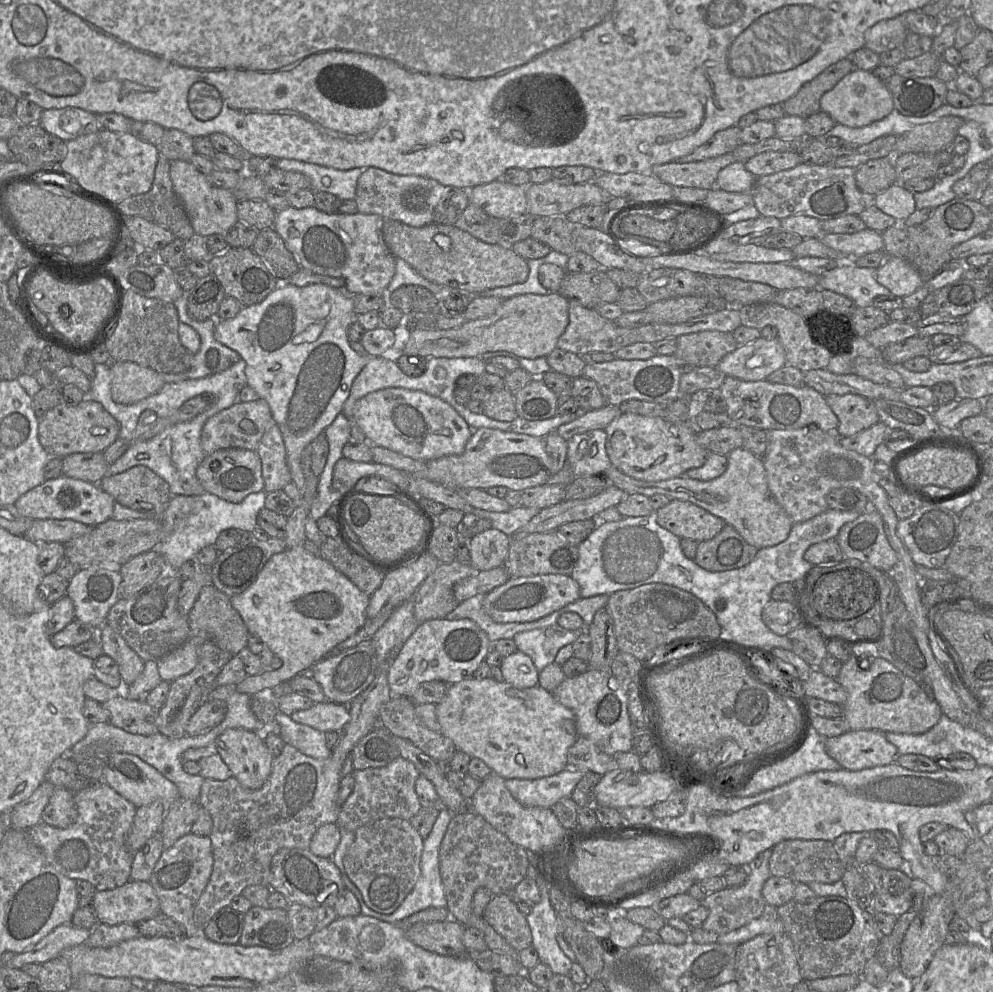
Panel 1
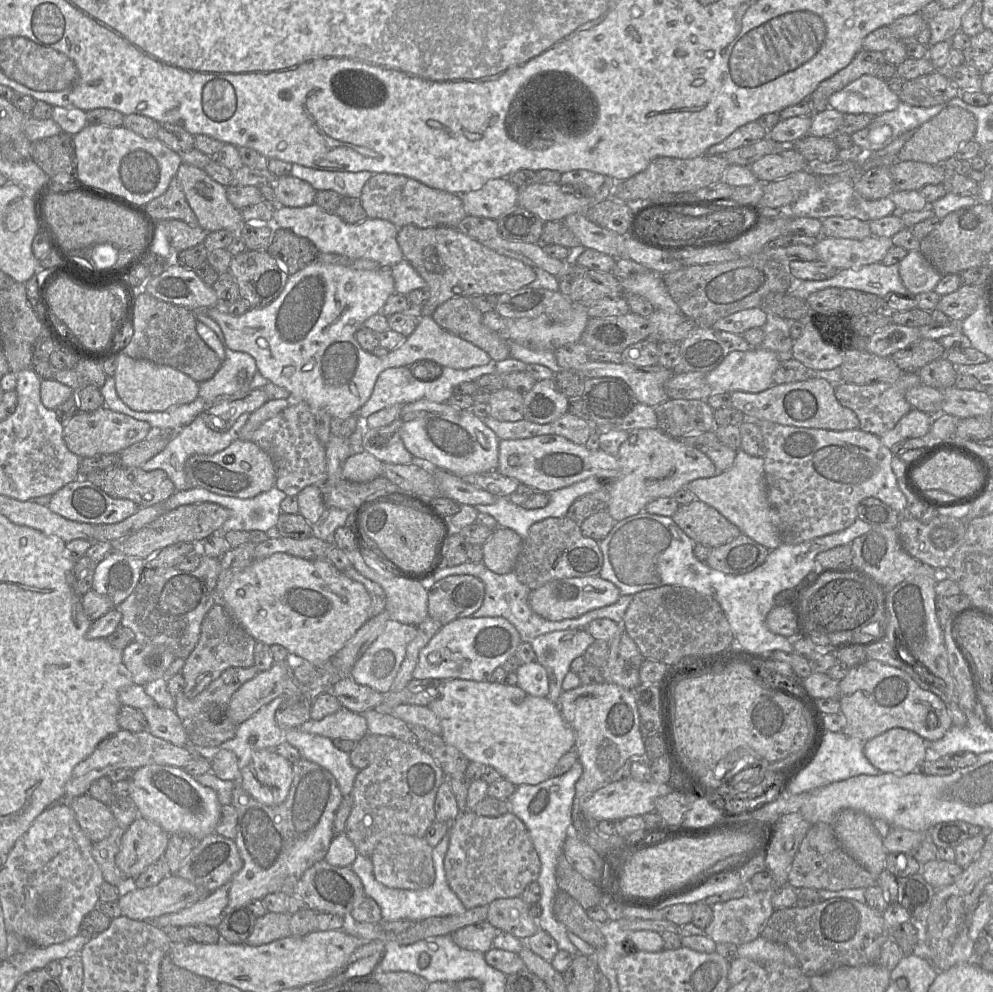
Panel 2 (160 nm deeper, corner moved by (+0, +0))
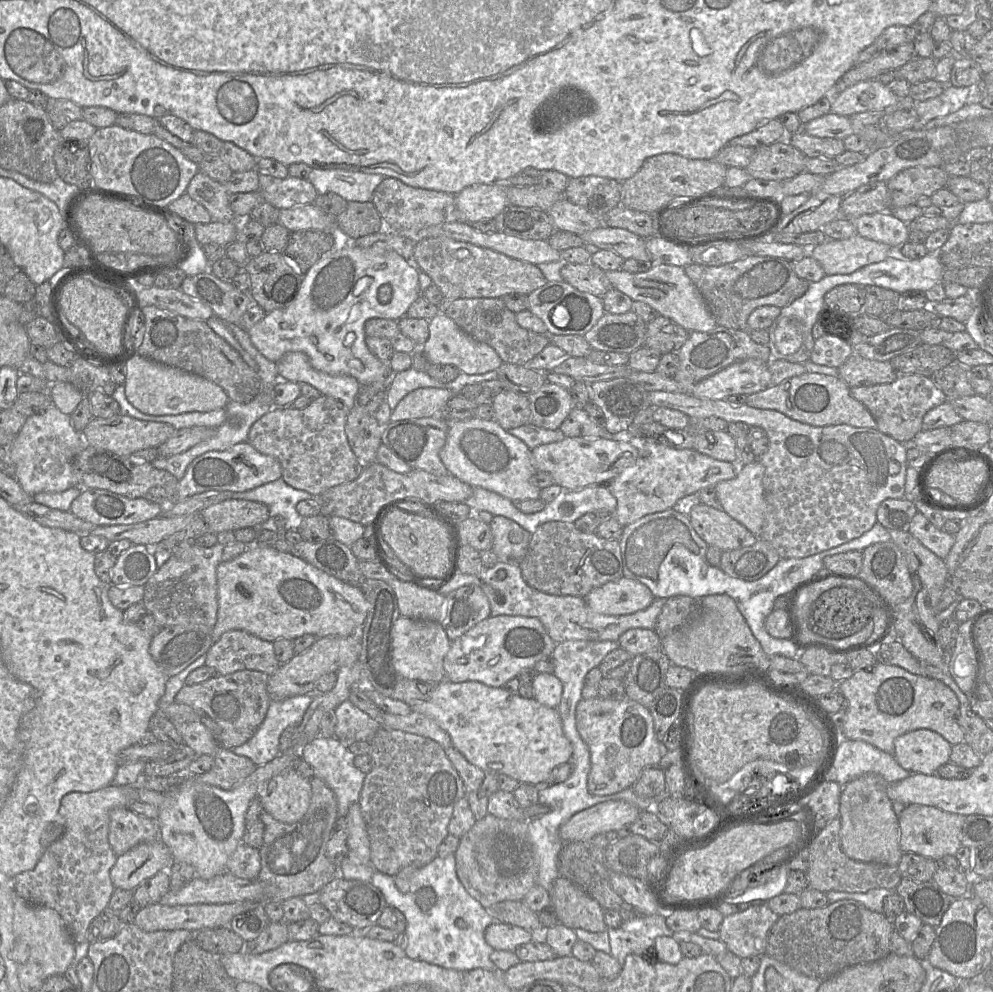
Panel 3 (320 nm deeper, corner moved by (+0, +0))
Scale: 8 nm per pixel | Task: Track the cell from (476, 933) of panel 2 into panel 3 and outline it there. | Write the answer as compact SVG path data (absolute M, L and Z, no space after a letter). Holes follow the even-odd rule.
M493 922L485 929L484 939L494 950L514 952L518 946L537 939L537 932L510 924Z

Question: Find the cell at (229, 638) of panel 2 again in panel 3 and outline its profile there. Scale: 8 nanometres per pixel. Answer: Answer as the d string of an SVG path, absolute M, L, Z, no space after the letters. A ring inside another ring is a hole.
M230 630L223 633L205 653L205 666L213 668L217 675L232 674L242 670L260 671L274 674L281 664L276 659L272 642L262 640L242 630Z

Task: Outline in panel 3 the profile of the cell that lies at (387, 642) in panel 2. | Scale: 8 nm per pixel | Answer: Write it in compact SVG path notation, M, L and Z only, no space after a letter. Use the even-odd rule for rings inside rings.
M400 616L392 628L392 664L397 673L407 679L439 683L446 680L444 658L451 640L443 626L436 621L412 619Z

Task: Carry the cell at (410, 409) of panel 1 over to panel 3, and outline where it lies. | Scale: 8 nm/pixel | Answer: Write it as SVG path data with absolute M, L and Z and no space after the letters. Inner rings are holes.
M473 417L450 422L440 459L452 476L472 488L483 488L511 501L539 499L540 489L530 483L530 478L536 473L531 450L494 420Z

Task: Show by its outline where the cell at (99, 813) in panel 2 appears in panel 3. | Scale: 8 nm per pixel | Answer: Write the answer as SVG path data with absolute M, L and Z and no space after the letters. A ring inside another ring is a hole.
M116 808L109 815L108 841L116 856L141 843L159 840L156 820L140 816L127 808Z

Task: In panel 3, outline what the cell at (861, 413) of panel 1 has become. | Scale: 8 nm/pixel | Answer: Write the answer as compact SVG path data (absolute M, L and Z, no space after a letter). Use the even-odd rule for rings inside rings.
M900 374L887 384L852 387L850 395L871 413L878 431L906 445L911 445L914 437L922 430L924 415L947 401L946 395L931 377L918 374Z

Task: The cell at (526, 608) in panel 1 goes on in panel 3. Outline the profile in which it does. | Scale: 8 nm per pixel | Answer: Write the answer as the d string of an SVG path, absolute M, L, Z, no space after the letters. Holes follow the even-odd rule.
M627 578L607 582L583 597L586 605L604 615L627 615L647 608L654 600L644 584Z

